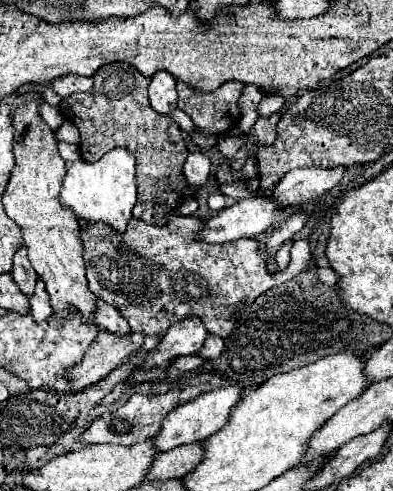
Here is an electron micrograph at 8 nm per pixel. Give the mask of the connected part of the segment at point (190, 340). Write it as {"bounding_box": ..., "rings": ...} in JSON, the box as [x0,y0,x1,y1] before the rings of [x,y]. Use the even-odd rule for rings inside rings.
{"bounding_box":[133,316,207,382],"rings":[[[189,316],[179,324],[173,324],[155,352],[147,358],[145,366],[141,368],[143,374],[133,372],[133,382],[145,382],[145,380],[163,380],[165,372],[173,358],[177,356],[191,356],[197,354],[203,346],[203,340],[207,336],[205,326],[197,316]],[[149,370],[157,370],[157,374],[147,374]]]}

